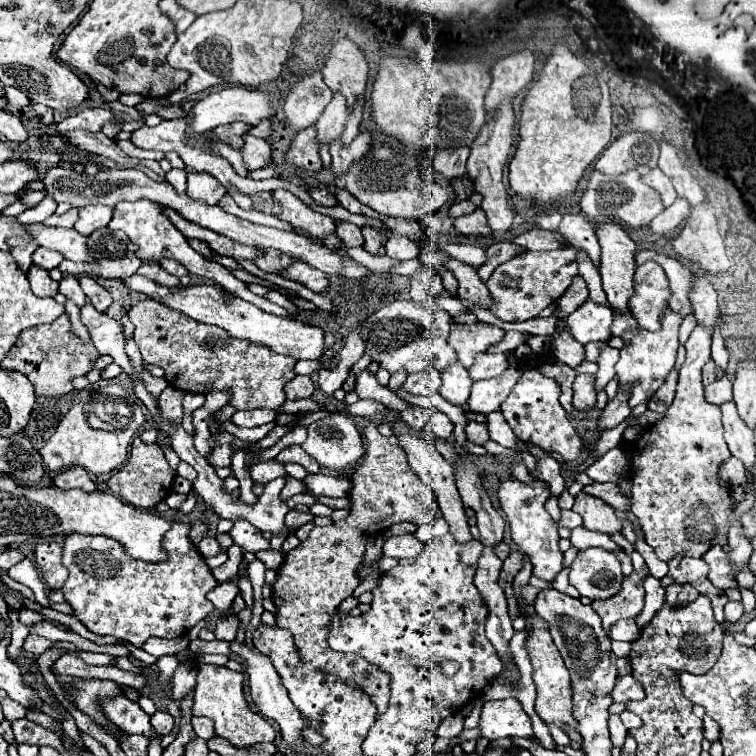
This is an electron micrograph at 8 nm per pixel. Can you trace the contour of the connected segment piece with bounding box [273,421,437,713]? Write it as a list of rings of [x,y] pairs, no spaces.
[[[373,421],[363,429],[363,433],[365,453],[351,475],[349,517],[335,521],[329,527],[313,527],[309,537],[285,555],[273,583],[273,603],[277,625],[293,633],[295,647],[299,649],[303,661],[325,673],[341,675],[345,683],[363,689],[377,705],[377,711],[383,713],[389,703],[389,673],[383,673],[361,655],[331,651],[331,647],[327,647],[327,623],[331,621],[331,611],[335,611],[343,599],[353,595],[359,585],[357,571],[361,567],[369,537],[385,533],[395,523],[409,521],[415,525],[425,525],[435,517],[433,503],[437,497],[431,487],[427,487],[419,475],[411,471],[403,449],[399,445],[391,445],[377,431]]]

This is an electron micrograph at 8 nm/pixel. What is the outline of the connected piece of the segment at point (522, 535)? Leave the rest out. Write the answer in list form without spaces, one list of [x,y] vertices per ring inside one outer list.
[[[503,479],[497,489],[501,509],[505,511],[509,525],[511,525],[511,537],[519,551],[527,555],[533,563],[533,575],[553,581],[555,575],[563,569],[563,553],[559,551],[559,533],[557,523],[551,519],[551,515],[545,511],[545,501],[549,499],[549,485],[545,481],[531,481],[523,483],[517,479]]]

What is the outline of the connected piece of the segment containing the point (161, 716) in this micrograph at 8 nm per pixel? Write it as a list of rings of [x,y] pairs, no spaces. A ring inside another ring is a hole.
[[[157,711],[153,717],[151,717],[151,727],[155,729],[155,733],[159,735],[169,735],[173,731],[173,717],[165,711]]]

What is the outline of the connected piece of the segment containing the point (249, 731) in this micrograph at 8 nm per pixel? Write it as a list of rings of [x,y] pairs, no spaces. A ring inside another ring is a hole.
[[[201,665],[197,673],[197,685],[195,685],[193,715],[203,715],[213,719],[215,735],[221,739],[227,739],[233,747],[239,747],[239,749],[249,749],[257,743],[275,741],[273,727],[261,715],[255,715],[253,711],[249,711],[249,705],[243,697],[243,675],[229,671],[225,667]]]

